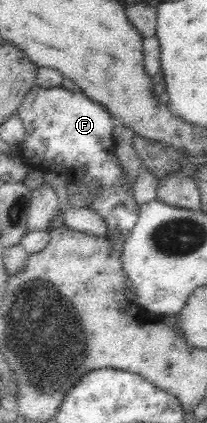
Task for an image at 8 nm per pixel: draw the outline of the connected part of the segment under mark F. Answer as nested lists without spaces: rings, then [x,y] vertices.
[[[33,86],[17,112],[25,128],[20,157],[28,167],[45,172],[57,165],[66,173],[84,168],[77,186],[89,196],[85,208],[97,213],[105,222],[105,239],[113,243],[120,238],[125,243],[138,222],[140,204],[135,200],[133,189],[127,187],[123,168],[115,156],[113,128],[116,120],[100,103],[90,100],[81,90],[70,91],[60,86],[51,89]]]

